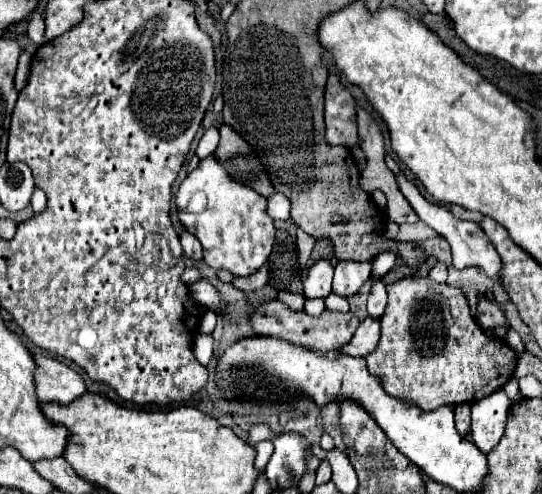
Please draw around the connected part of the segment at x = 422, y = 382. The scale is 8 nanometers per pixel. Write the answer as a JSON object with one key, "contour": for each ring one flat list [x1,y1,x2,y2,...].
{"contour":[[408,276,390,286,388,306,380,318,382,338,378,348,366,358,368,370,382,378,390,396,412,400,418,408,432,412,442,404,472,404,492,392,500,390,516,372,520,354,506,344,506,340,490,338,474,320,468,308,468,300,460,288,450,284,436,284,430,278]]}

